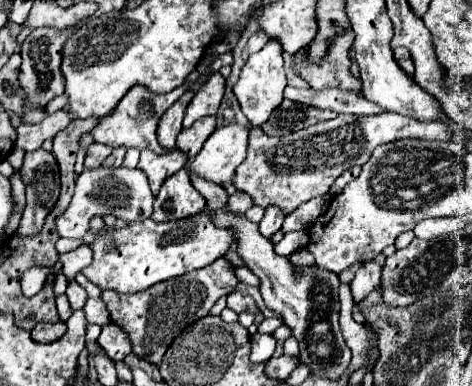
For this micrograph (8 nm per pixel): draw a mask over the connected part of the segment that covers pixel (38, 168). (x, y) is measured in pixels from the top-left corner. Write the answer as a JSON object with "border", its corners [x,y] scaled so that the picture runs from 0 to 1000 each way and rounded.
{"border":[[[93,383],[59,394],[51,404],[42,456],[55,477],[55,539],[42,570],[42,591],[34,601],[55,617],[89,596],[97,554],[114,539],[114,523],[123,518],[127,440],[114,399],[97,394]]]}

